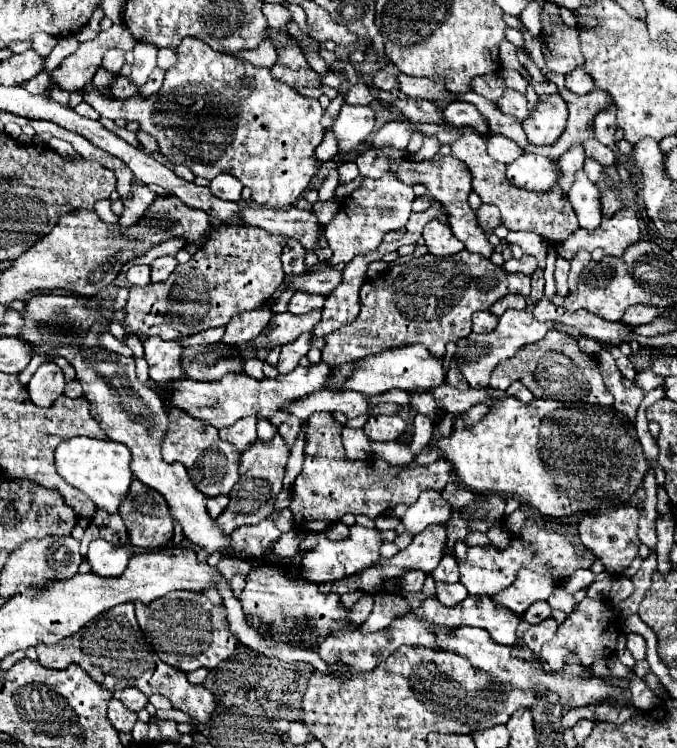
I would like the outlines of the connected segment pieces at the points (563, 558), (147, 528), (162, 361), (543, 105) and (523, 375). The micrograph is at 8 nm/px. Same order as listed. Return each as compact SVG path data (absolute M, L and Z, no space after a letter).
M526 518L524 530L512 536L508 548L498 550L488 542L482 546L470 546L464 558L458 558L454 554L454 560L458 562L458 568L460 568L460 582L466 586L466 590L472 596L480 596L480 594L492 596L508 588L522 568L530 568L532 572L538 572L538 574L550 574L556 582L560 582L564 578L570 578L580 568L588 570L594 564L594 554L590 550L578 548L566 536L548 532L546 528L538 526L532 518Z
M138 478L132 480L132 486L126 494L126 498L122 500L122 506L118 510L118 514L122 516L126 528L128 528L128 536L130 536L130 542L138 548L144 548L144 550L154 550L154 548L162 548L166 546L170 540L172 540L172 526L174 526L174 520L170 518L170 510L168 510L168 504L164 502L162 494L154 492L152 488L144 486Z
M162 338L144 340L144 358L148 362L150 380L156 384L166 384L176 378L186 378L180 366L182 346L178 342L166 342Z
M560 94L542 96L536 110L524 122L528 140L536 146L554 144L566 128L566 118L568 118L568 110Z
M548 332L542 342L536 342L536 346L524 346L520 352L520 358L506 362L506 380L522 380L528 390L536 398L554 398L560 402L588 402L588 404L600 404L600 406L612 406L614 398L608 392L602 374L598 370L598 362L594 356L580 350L578 342L562 332Z

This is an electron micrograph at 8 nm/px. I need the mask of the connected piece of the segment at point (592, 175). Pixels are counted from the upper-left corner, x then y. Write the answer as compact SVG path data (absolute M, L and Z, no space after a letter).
M586 158L586 162L584 162L584 172L588 174L588 178L590 178L594 184L604 182L604 178L606 178L606 174L602 172L602 166L600 166L596 160L592 160L592 158Z

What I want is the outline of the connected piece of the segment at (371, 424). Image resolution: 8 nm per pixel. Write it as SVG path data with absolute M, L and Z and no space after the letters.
M370 416L368 424L364 428L366 436L374 442L386 442L396 440L406 430L406 422L400 416Z

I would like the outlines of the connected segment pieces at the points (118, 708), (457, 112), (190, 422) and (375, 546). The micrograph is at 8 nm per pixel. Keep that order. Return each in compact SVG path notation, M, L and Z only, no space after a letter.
M112 698L108 702L108 720L112 722L112 726L118 732L130 732L132 726L134 726L134 722L138 720L138 716L136 716L136 712L128 710L122 702L118 702L118 700Z
M462 100L452 102L452 104L444 110L444 114L446 114L448 124L452 124L454 128L472 126L474 130L482 130L482 124L480 124L482 116L480 116L480 112L476 110L476 106L470 104L470 102L462 102Z
M170 408L168 410L168 432L162 442L162 458L166 462L180 462L186 466L188 476L192 484L204 494L204 496L228 496L232 486L238 482L238 458L240 452L230 446L230 442L224 442L218 436L218 430L210 426L208 422L202 422L184 410Z
M358 524L350 526L350 534L348 538L334 542L328 540L326 536L320 536L320 544L316 550L308 552L302 560L302 576L305 579L315 583L325 583L342 580L350 574L358 574L360 570L372 566L374 562L378 562L380 556L380 546L384 544L384 538L378 530L370 530L370 528L362 528Z

